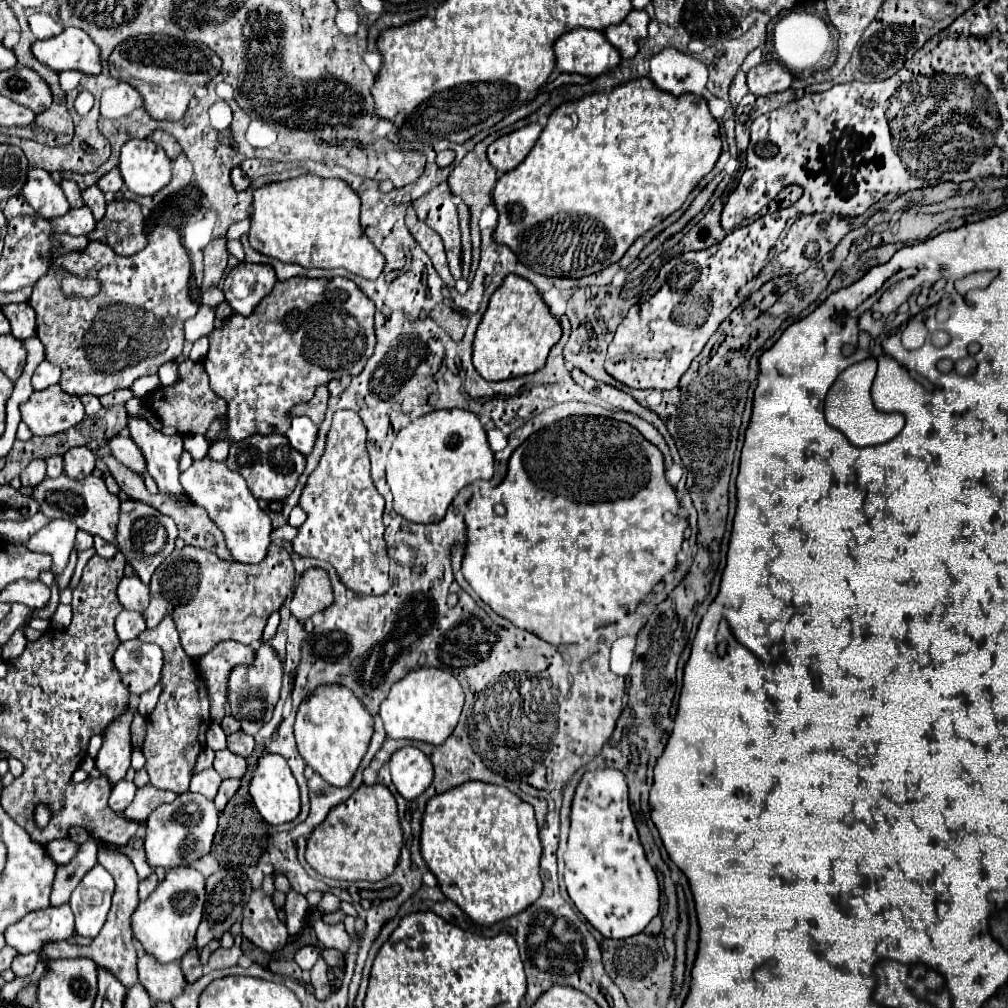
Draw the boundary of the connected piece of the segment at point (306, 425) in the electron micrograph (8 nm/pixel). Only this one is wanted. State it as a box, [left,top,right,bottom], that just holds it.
[286,417,318,455]

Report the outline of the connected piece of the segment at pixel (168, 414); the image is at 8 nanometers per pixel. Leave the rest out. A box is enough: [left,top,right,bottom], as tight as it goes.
[150,359,226,435]

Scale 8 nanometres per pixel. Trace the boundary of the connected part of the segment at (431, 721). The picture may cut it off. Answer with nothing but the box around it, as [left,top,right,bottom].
[380,667,464,745]

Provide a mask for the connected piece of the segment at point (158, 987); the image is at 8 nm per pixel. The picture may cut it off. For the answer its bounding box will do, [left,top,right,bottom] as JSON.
[138,953,186,1001]

